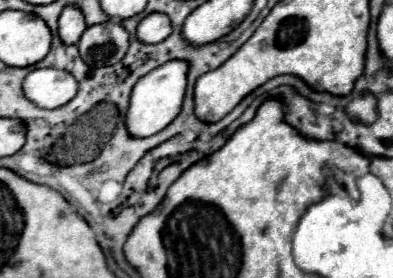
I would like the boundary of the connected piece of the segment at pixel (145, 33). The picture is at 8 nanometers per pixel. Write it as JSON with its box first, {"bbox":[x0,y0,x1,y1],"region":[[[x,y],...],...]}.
{"bbox":[138,12,172,44],"region":[[[152,12],[138,24],[138,40],[146,44],[156,44],[160,40],[166,40],[172,34],[172,22],[164,12]]]}

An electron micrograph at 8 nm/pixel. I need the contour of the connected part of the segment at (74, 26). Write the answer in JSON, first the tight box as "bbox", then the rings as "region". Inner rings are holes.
{"bbox":[58,6,86,44],"region":[[[66,6],[62,10],[62,14],[60,14],[60,22],[58,24],[60,24],[58,34],[60,34],[64,44],[76,44],[80,40],[82,32],[86,30],[84,14],[76,6]]]}

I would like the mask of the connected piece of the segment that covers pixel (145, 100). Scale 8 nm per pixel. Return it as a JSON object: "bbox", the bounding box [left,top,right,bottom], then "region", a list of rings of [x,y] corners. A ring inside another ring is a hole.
{"bbox":[126,60,188,138],"region":[[[170,60],[168,64],[154,68],[152,72],[148,72],[136,82],[130,98],[128,116],[126,116],[126,126],[130,136],[134,138],[152,136],[164,130],[178,116],[186,92],[186,74],[188,74],[188,64],[184,64],[184,60]]]}

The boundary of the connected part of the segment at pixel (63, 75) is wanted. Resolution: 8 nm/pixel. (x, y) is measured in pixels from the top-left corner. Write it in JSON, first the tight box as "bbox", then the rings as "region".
{"bbox":[22,68,78,108],"region":[[[58,68],[32,70],[24,78],[22,88],[24,96],[40,108],[60,108],[68,104],[78,92],[76,78],[70,72]]]}

